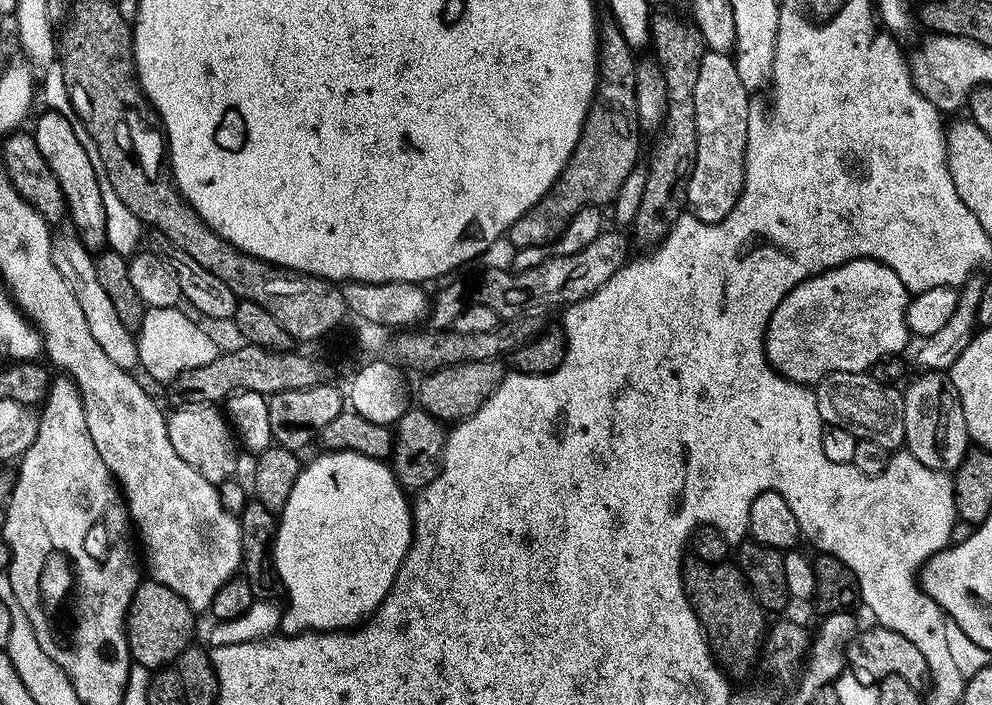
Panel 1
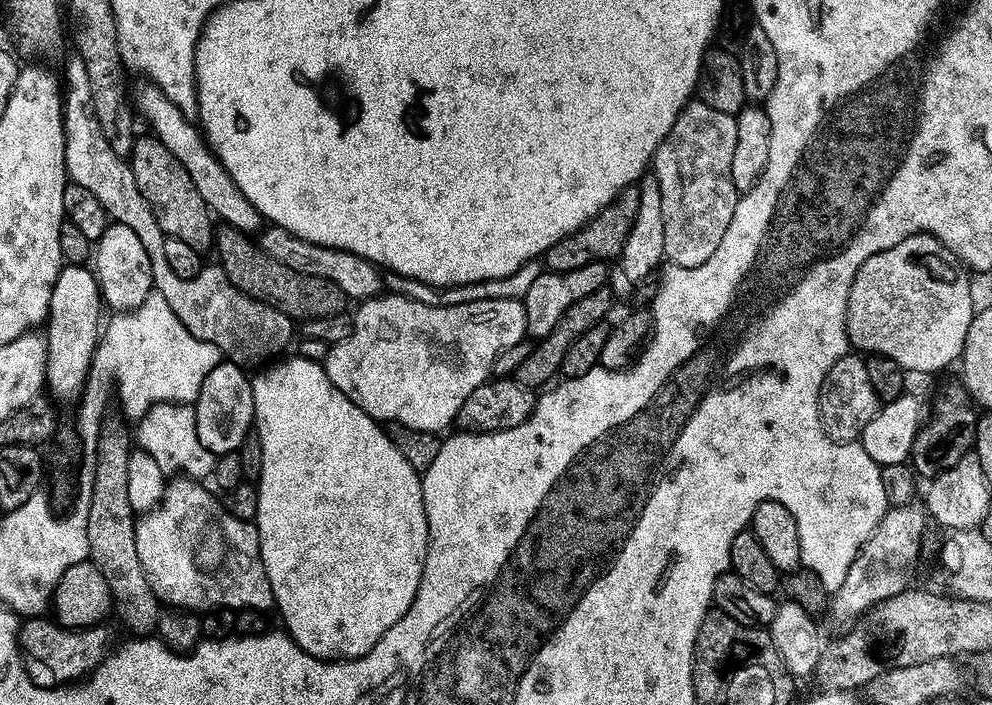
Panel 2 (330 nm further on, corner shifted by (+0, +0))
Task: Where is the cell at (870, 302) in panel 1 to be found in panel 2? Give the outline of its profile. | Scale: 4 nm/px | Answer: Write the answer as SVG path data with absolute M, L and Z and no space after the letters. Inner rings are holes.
M929 232L914 234L890 250L866 258L848 299L849 345L864 354L894 358L909 373L936 372L951 360L959 361L974 315L967 275L960 259Z

